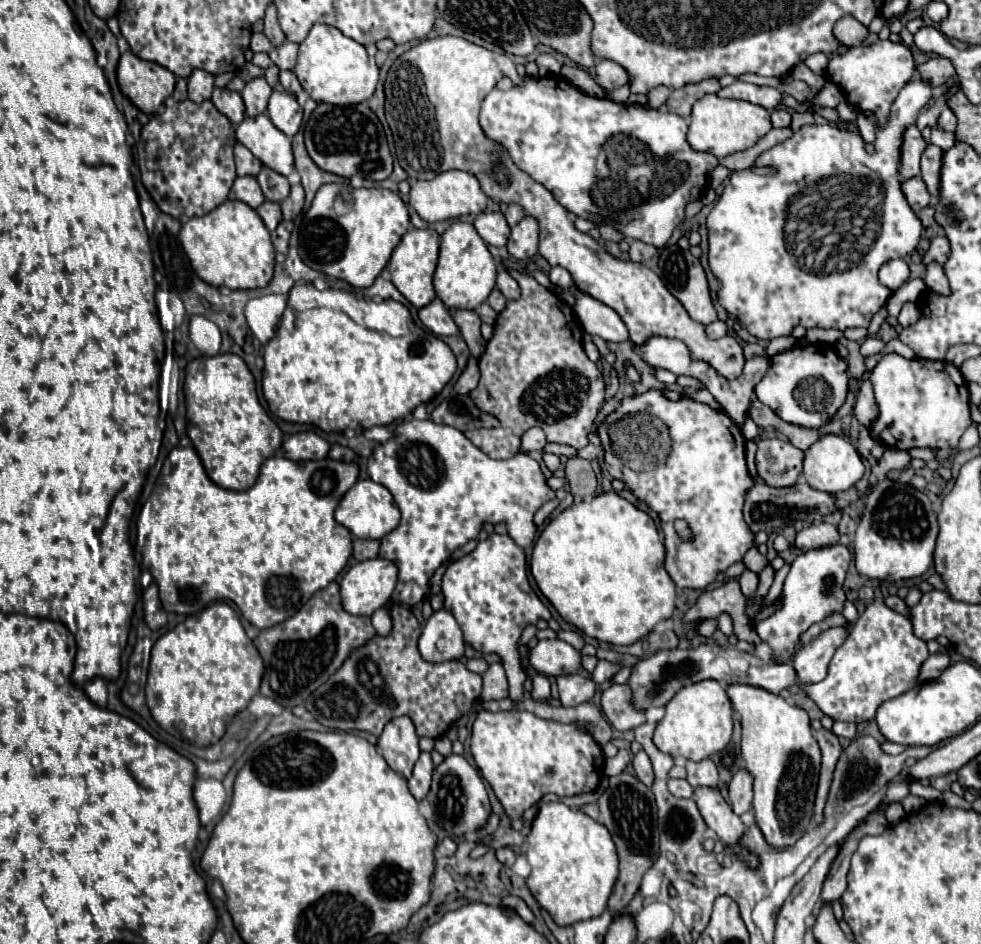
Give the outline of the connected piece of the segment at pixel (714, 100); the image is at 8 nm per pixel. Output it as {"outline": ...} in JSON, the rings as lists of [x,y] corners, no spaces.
{"outline":[[[713,93],[713,95],[701,97],[693,105],[687,141],[695,151],[709,151],[717,159],[723,159],[731,153],[749,149],[769,129],[771,129],[771,119],[769,119],[767,109],[753,105],[753,103],[747,103],[747,101],[739,101],[739,99],[723,99],[723,97],[717,97]]]}

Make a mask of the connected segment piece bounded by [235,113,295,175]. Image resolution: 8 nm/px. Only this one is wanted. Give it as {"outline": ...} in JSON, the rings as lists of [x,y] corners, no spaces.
{"outline":[[[265,113],[255,117],[245,117],[235,127],[235,131],[237,131],[237,141],[243,143],[269,169],[281,175],[289,175],[295,169],[291,139],[285,133],[281,133]]]}

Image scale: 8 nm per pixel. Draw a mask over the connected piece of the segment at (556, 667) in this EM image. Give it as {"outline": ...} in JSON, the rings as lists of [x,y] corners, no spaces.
{"outline":[[[541,639],[529,655],[531,665],[543,675],[577,673],[581,667],[581,653],[561,639]]]}

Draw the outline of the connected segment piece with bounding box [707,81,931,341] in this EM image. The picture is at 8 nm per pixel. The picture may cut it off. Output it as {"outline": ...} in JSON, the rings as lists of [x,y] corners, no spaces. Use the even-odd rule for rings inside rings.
{"outline":[[[909,81],[899,91],[897,99],[893,101],[887,121],[883,121],[881,125],[875,127],[873,151],[867,151],[867,143],[863,141],[863,137],[857,129],[849,129],[849,127],[839,129],[831,123],[825,123],[825,125],[813,123],[813,125],[803,125],[799,131],[793,133],[793,137],[763,151],[755,159],[753,167],[773,165],[773,167],[777,167],[777,175],[757,175],[757,173],[753,173],[753,169],[741,169],[741,171],[731,173],[727,187],[723,189],[719,201],[711,209],[711,213],[707,215],[709,267],[721,285],[719,293],[717,293],[719,305],[723,309],[727,309],[731,315],[735,315],[739,319],[739,323],[743,327],[747,327],[747,331],[751,335],[755,335],[757,339],[769,341],[769,339],[775,339],[781,335],[791,335],[791,329],[795,325],[821,327],[821,329],[833,327],[833,329],[841,329],[841,331],[845,331],[849,327],[867,327],[871,317],[887,303],[891,291],[877,281],[877,271],[885,261],[913,253],[919,239],[921,239],[921,231],[923,231],[919,217],[909,207],[909,203],[901,191],[899,167],[901,167],[901,143],[903,143],[905,127],[915,125],[919,111],[929,101],[931,101],[929,83]],[[857,163],[861,163],[865,167],[859,167],[857,173],[849,175],[849,203],[853,203],[853,197],[855,197],[857,205],[849,205],[849,221],[845,221],[845,227],[853,227],[853,243],[849,249],[845,249],[841,243],[837,243],[837,247],[835,247],[837,249],[835,255],[845,255],[845,259],[851,257],[851,259],[847,259],[849,267],[845,267],[845,269],[835,267],[835,271],[831,269],[829,273],[827,271],[811,273],[811,271],[797,265],[797,259],[789,253],[789,249],[785,245],[783,225],[785,225],[785,213],[787,213],[789,199],[801,191],[805,177],[845,175]]]}

